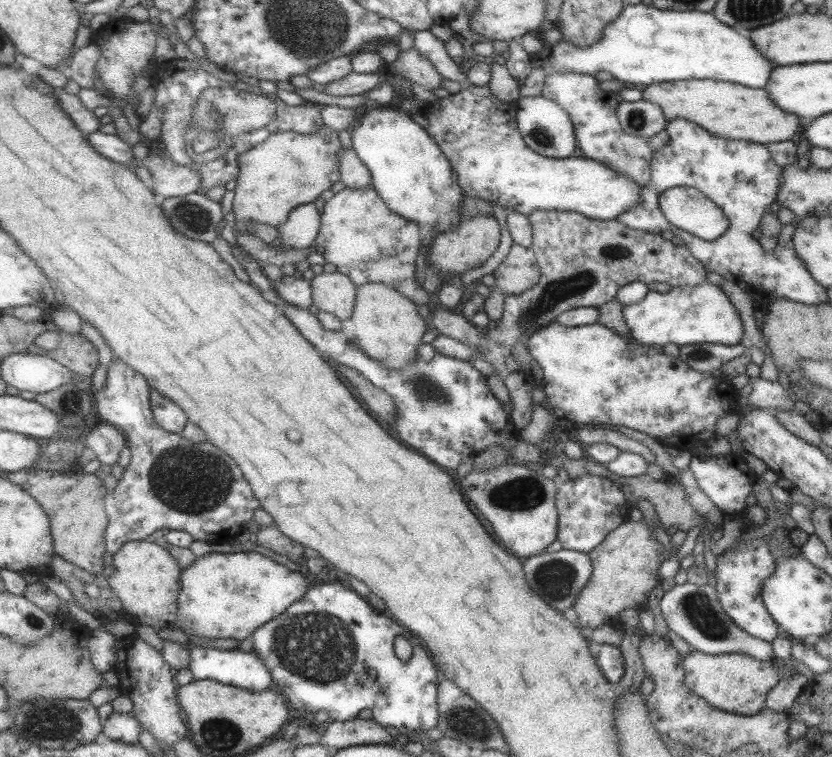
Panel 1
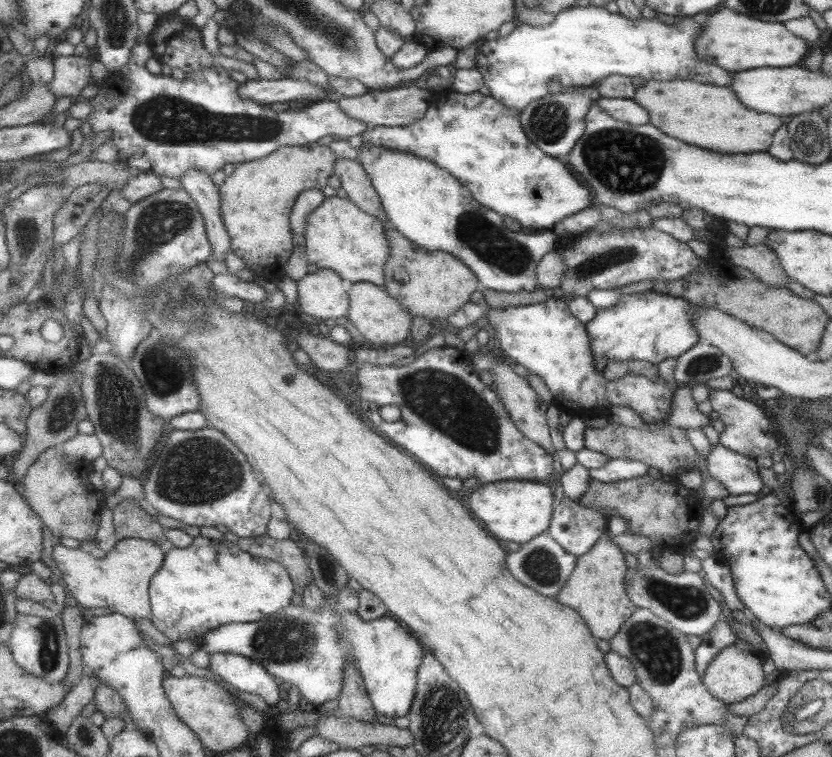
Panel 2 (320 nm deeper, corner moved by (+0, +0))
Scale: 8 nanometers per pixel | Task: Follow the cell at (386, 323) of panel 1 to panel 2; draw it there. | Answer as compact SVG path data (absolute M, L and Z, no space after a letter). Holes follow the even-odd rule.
M352 283L347 286L349 310L346 317L372 347L388 348L401 344L407 338L411 328L411 315L383 288L371 283Z

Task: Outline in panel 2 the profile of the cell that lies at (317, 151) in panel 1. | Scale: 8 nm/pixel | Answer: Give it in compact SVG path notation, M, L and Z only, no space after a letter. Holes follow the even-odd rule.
M306 143L301 146L280 146L263 159L255 159L244 163L237 163L233 172L224 179L223 184L218 186L219 199L221 199L221 220L230 239L231 253L243 260L244 265L257 276L280 276L281 266L291 256L293 244L290 230L289 216L292 204L295 203L301 191L313 188L322 190L327 185L327 178L333 175L333 161L336 154L325 145Z

